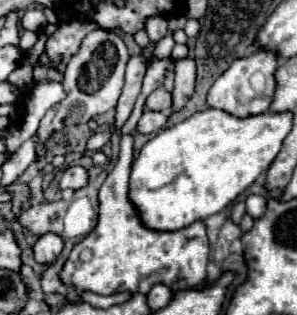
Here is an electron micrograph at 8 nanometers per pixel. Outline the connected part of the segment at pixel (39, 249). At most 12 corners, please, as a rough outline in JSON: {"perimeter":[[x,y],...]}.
{"perimeter":[[44,235],[34,245],[34,259],[50,265],[62,253],[58,235]]}

